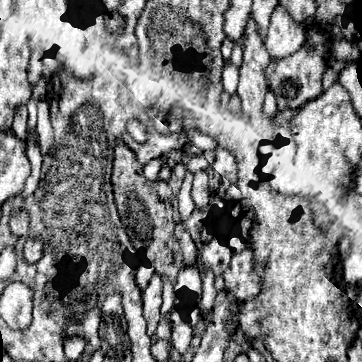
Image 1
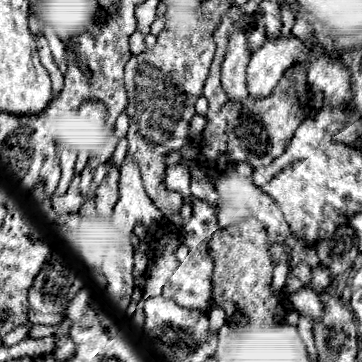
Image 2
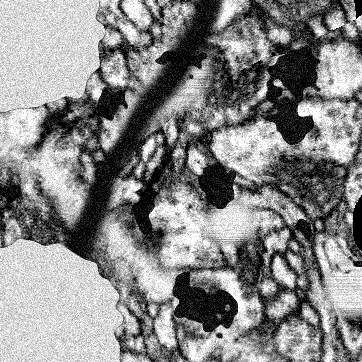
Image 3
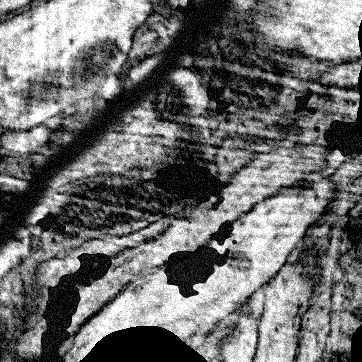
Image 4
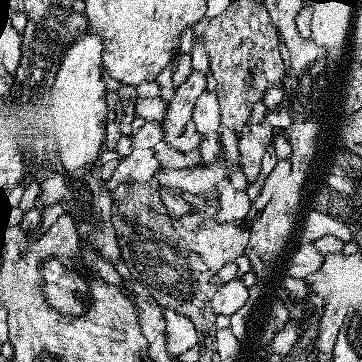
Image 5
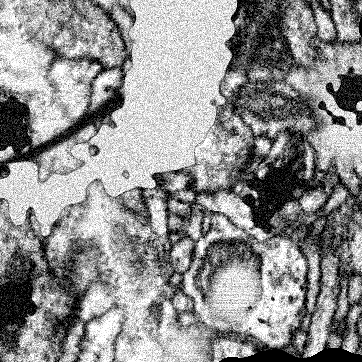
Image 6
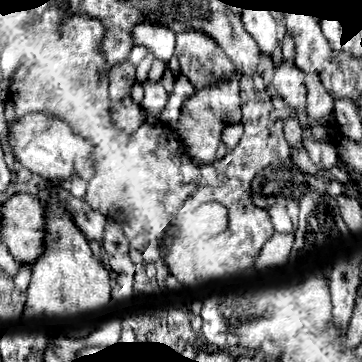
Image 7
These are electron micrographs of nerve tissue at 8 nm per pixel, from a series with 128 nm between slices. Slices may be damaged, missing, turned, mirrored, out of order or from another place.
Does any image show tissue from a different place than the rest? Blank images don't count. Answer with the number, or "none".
4

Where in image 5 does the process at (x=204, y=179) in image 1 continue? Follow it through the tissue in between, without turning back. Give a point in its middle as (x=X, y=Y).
(x=184, y=97)

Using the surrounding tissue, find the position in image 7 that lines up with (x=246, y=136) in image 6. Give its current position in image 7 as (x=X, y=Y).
(x=278, y=216)

